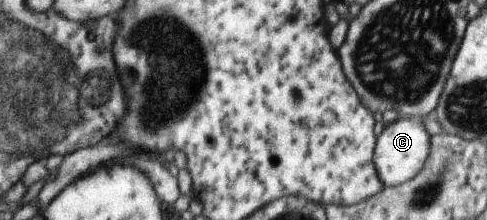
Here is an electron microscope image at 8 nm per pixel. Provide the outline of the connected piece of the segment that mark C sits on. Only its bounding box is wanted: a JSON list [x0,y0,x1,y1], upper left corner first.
[373,117,430,187]

